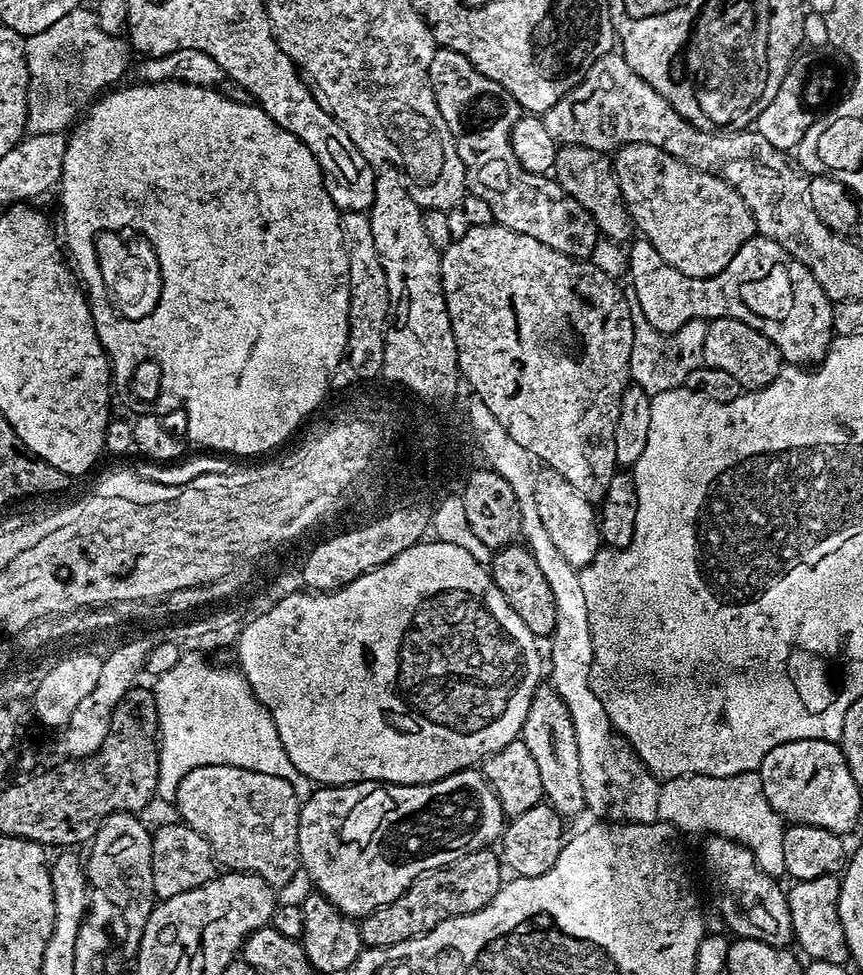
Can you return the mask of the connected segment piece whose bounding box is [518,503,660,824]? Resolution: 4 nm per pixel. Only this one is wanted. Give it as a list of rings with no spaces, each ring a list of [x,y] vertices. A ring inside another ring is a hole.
[[[536,503],[528,504],[528,508],[520,511],[519,535],[524,535],[523,543],[526,545],[528,552],[534,558],[534,562],[538,562],[538,570],[542,570],[542,574],[546,578],[547,584],[550,585],[550,594],[554,594],[554,606],[558,610],[558,618],[556,619],[556,628],[551,635],[550,643],[552,643],[552,680],[550,686],[556,691],[556,696],[566,706],[566,710],[570,714],[570,718],[574,722],[574,734],[578,738],[578,766],[582,774],[582,794],[584,795],[584,803],[587,811],[593,812],[593,817],[599,818],[604,822],[623,822],[625,824],[655,824],[658,820],[658,794],[660,793],[660,784],[657,777],[648,769],[647,763],[640,759],[640,753],[636,752],[632,745],[628,743],[625,736],[621,736],[612,726],[612,719],[608,717],[608,711],[604,709],[603,699],[598,695],[593,681],[590,677],[593,675],[592,667],[592,631],[590,630],[590,614],[586,614],[586,594],[582,590],[582,582],[580,581],[581,573],[574,566],[570,566],[570,562],[566,562],[566,558],[558,551],[558,546],[554,546],[554,541],[550,539],[550,533],[546,531],[546,526],[542,526],[542,518],[538,518],[538,505]]]

